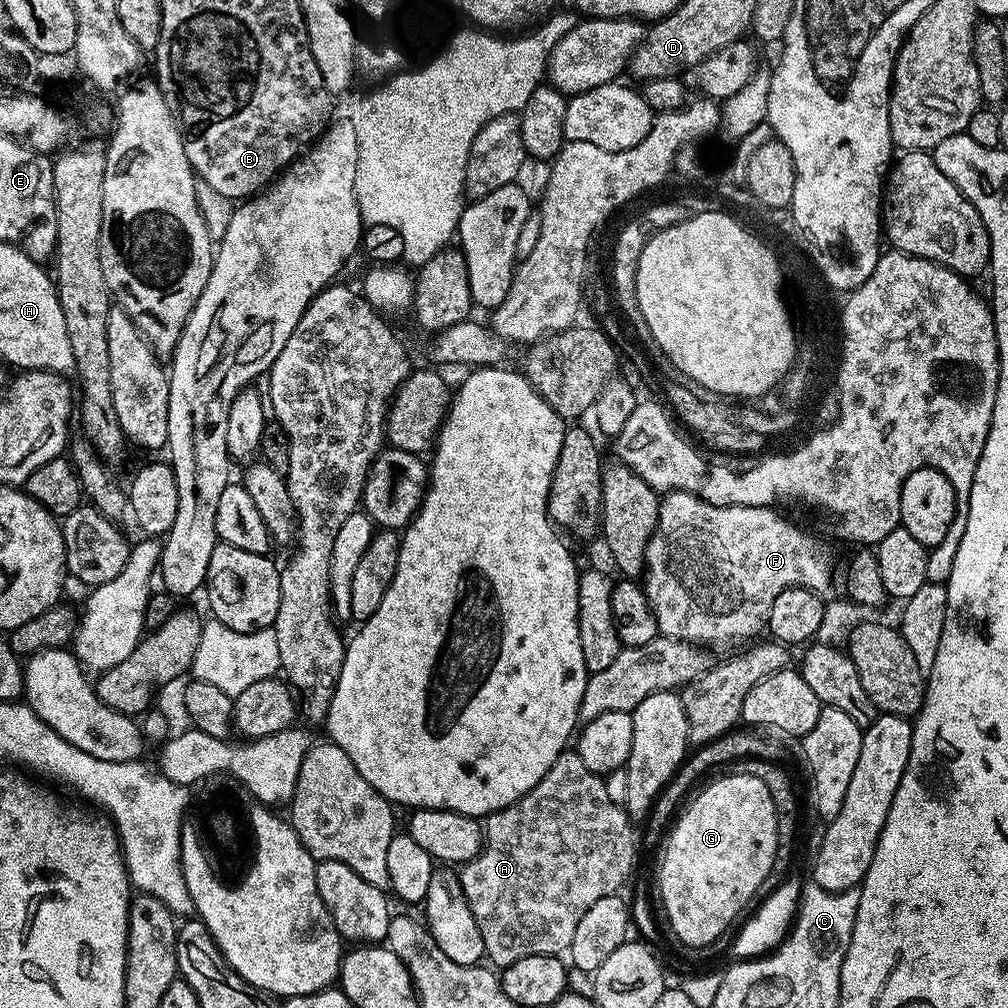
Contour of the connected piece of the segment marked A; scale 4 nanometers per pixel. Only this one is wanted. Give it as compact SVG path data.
M566 750L556 759L554 766L550 766L550 770L546 770L546 778L542 778L542 782L538 782L538 786L534 786L534 790L530 790L522 798L518 798L518 802L497 812L492 812L483 821L484 846L470 863L459 869L458 877L465 900L473 912L478 930L481 931L482 941L485 943L484 955L489 961L493 960L491 963L497 969L509 968L511 964L518 962L518 958L530 958L530 954L560 956L567 953L572 946L572 929L578 926L578 922L582 922L582 914L586 914L586 910L590 910L590 906L594 906L594 902L598 902L598 898L617 895L621 891L620 887L627 882L628 875L632 872L632 863L636 860L638 832L632 829L635 828L633 821L629 820L627 812L618 803L617 797L615 800L608 793L604 780L605 777L601 773L592 772L590 766L586 766L586 762L582 762L579 752Z

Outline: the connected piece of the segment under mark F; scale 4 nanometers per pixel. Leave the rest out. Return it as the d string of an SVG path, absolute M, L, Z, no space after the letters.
M669 492L661 499L656 529L646 546L642 577L659 635L701 646L724 644L743 634L744 620L748 624L763 621L782 590L805 588L828 598L832 592L832 560L827 550L778 513L776 508L710 506L689 492Z

